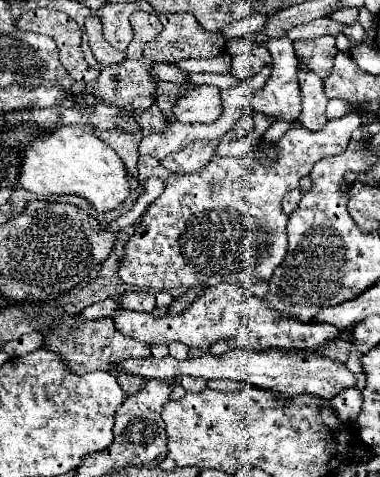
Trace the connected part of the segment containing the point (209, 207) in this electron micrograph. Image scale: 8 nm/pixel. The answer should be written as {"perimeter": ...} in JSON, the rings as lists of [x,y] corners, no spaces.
{"perimeter":[[[348,113],[340,119],[328,121],[320,131],[310,131],[306,127],[292,127],[276,143],[278,159],[274,165],[262,165],[252,157],[214,157],[202,171],[190,175],[170,173],[160,165],[158,159],[142,155],[138,159],[138,183],[144,189],[150,177],[164,183],[164,191],[158,199],[150,203],[142,215],[140,225],[134,229],[132,237],[124,243],[124,255],[120,259],[120,279],[136,287],[186,287],[196,285],[218,285],[230,283],[246,287],[252,279],[270,279],[272,271],[282,263],[286,255],[286,221],[288,215],[282,211],[282,197],[298,187],[298,179],[310,175],[312,165],[320,157],[338,155],[348,147],[352,131],[362,125],[358,113]]]}

